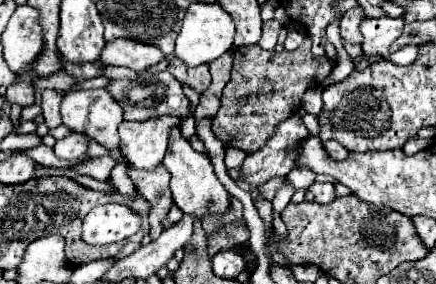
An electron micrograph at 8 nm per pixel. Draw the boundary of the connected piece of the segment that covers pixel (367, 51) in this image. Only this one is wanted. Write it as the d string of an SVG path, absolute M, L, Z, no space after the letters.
M364 18L360 30L364 36L362 42L362 58L388 58L388 46L402 34L404 22L402 18Z

